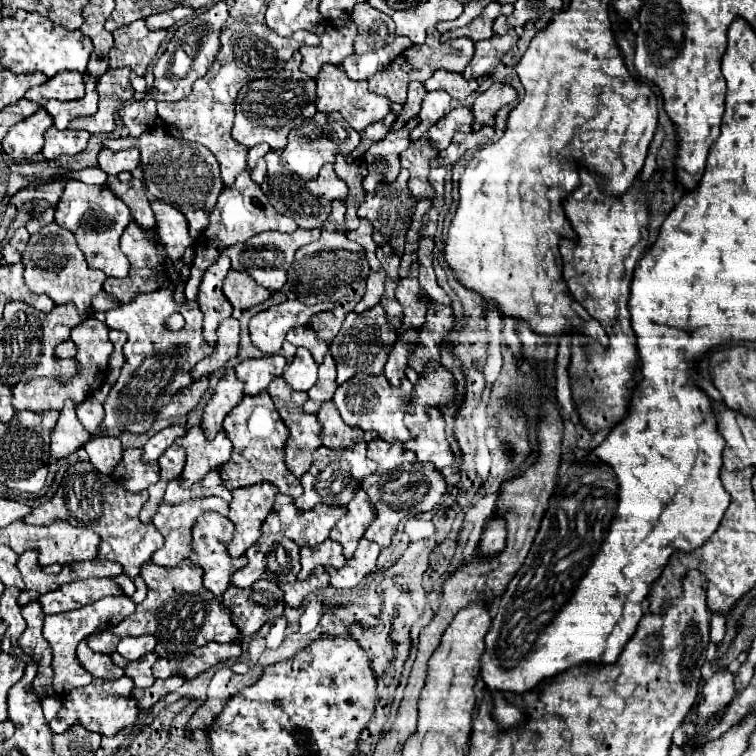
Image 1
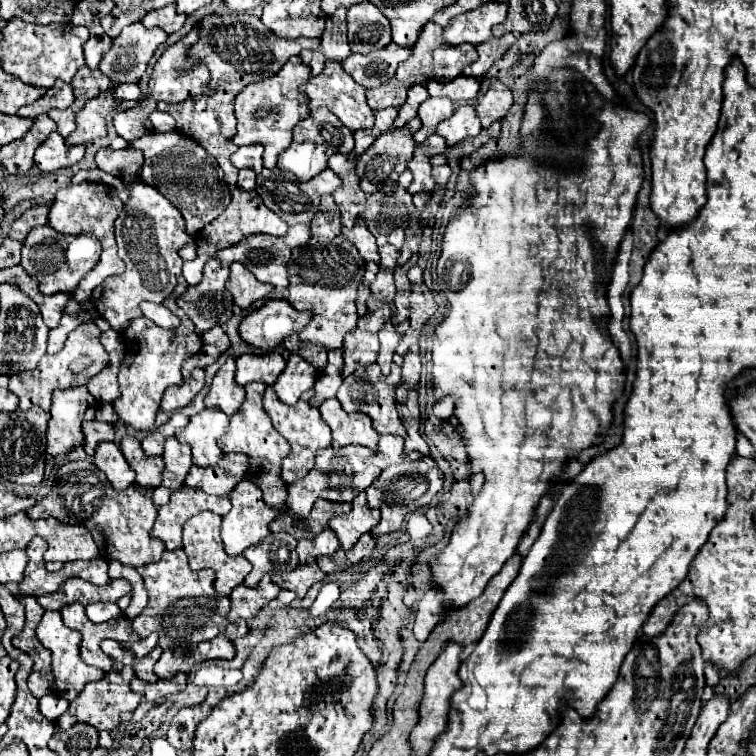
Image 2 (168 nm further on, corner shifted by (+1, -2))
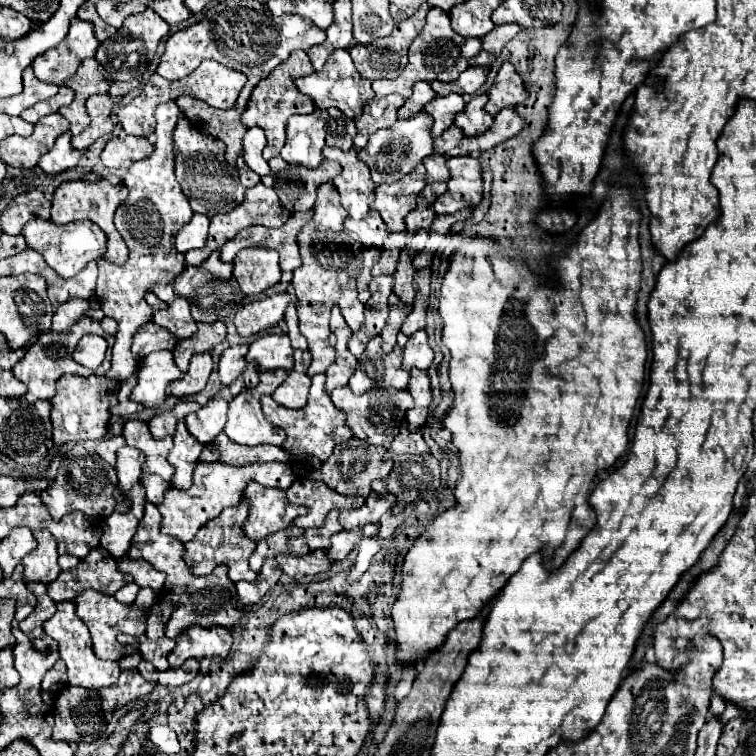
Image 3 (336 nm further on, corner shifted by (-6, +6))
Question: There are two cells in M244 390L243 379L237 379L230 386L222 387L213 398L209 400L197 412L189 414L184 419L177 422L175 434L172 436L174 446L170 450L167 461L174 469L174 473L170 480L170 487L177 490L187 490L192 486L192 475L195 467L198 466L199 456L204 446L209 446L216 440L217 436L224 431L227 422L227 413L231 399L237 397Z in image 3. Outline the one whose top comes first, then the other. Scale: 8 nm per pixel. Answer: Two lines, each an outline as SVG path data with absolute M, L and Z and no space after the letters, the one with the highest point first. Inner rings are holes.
M237 379L230 386L222 387L201 409L184 418L188 433L204 446L213 443L226 427L231 399L236 398L242 390L243 379Z
M184 419L178 420L172 440L174 446L167 456L167 461L174 469L170 487L187 490L192 486L193 471L198 466L204 445L188 433Z

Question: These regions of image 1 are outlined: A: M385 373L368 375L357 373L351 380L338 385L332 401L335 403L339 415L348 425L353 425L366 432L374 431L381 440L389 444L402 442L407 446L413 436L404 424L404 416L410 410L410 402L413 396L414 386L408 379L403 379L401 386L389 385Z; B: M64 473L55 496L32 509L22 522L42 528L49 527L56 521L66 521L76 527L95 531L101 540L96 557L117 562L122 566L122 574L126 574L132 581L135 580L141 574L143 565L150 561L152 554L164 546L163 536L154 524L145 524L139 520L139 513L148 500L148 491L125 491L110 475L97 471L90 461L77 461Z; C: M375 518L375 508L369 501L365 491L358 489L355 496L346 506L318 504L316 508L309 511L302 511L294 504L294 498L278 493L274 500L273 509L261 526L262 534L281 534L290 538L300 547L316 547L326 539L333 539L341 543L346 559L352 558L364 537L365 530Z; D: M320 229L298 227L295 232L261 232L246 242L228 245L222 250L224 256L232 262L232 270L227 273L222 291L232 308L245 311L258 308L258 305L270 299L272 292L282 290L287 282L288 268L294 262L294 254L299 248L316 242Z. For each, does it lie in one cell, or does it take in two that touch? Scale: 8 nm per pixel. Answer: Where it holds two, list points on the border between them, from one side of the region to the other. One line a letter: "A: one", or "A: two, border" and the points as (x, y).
A: one
B: one
C: two, border (346, 507), (346, 511), (330, 529), (330, 538)
D: two, border (232, 269), (246, 271), (260, 285), (270, 291)

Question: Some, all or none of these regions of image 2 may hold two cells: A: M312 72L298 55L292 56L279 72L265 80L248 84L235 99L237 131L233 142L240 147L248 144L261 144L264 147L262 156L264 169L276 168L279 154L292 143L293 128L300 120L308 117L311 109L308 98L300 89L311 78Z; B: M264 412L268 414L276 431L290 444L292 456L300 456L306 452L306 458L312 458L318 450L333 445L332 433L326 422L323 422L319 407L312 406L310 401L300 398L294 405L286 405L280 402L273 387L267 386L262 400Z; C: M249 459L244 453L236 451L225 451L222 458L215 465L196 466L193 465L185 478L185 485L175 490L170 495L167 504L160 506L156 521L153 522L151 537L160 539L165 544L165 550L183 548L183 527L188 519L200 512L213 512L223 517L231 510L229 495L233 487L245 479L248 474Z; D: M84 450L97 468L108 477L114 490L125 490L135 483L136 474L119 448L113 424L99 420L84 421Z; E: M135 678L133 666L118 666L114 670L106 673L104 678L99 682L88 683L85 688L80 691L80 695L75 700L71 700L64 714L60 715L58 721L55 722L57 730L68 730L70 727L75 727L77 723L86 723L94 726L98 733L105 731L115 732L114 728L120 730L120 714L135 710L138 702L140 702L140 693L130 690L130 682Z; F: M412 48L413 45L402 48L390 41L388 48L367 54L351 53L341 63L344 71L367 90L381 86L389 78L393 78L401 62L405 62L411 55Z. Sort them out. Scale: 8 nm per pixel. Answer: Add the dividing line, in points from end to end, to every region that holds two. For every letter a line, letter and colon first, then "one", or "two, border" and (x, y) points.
A: one
B: one
C: two, border (184, 485), (200, 489), (205, 493), (228, 496)
D: two, border (117, 442), (103, 441), (96, 448), (92, 455), (93, 458)
E: one
F: one

